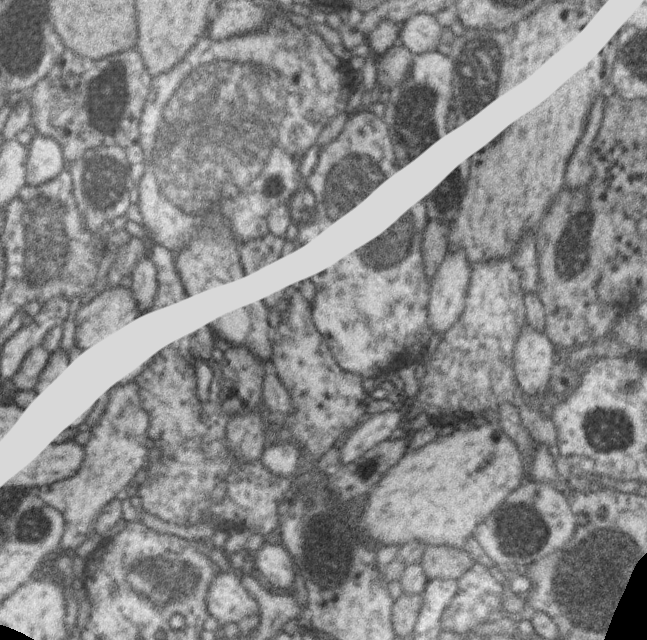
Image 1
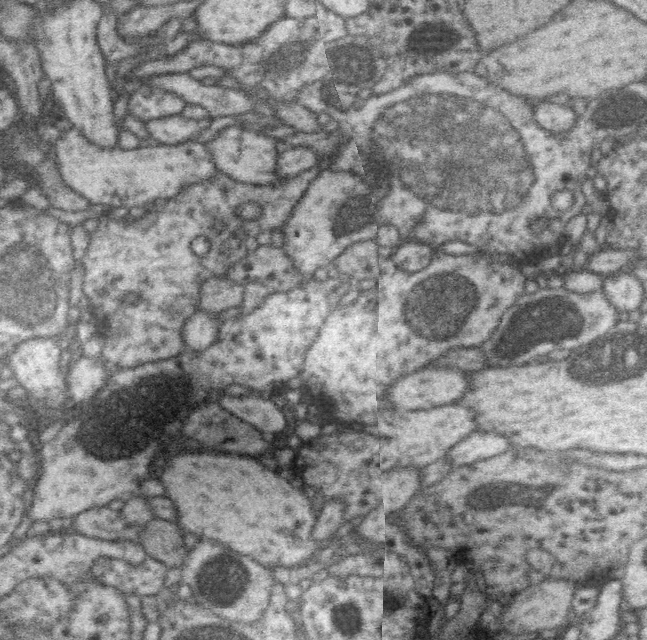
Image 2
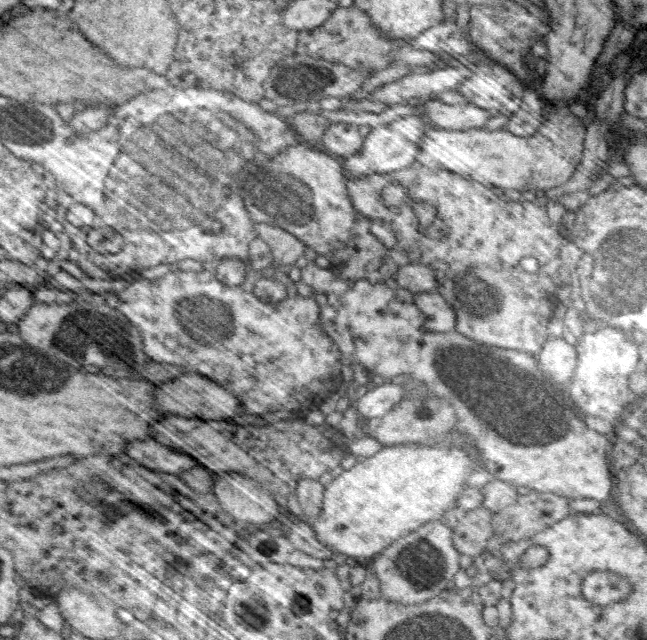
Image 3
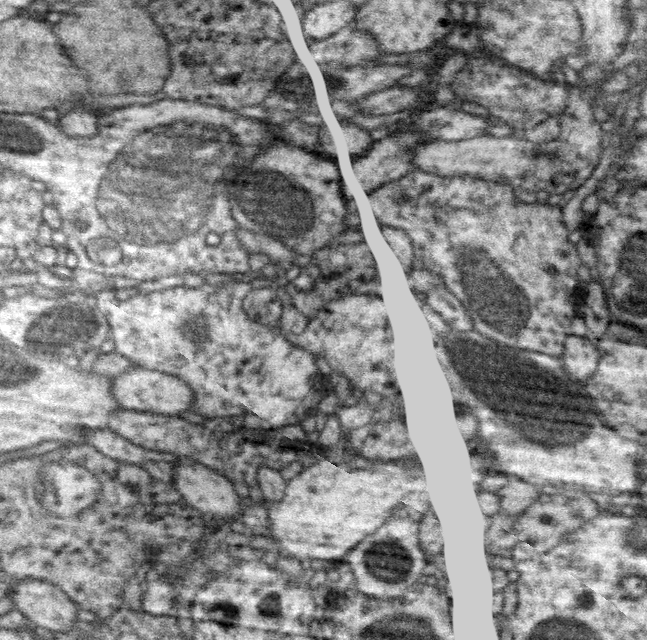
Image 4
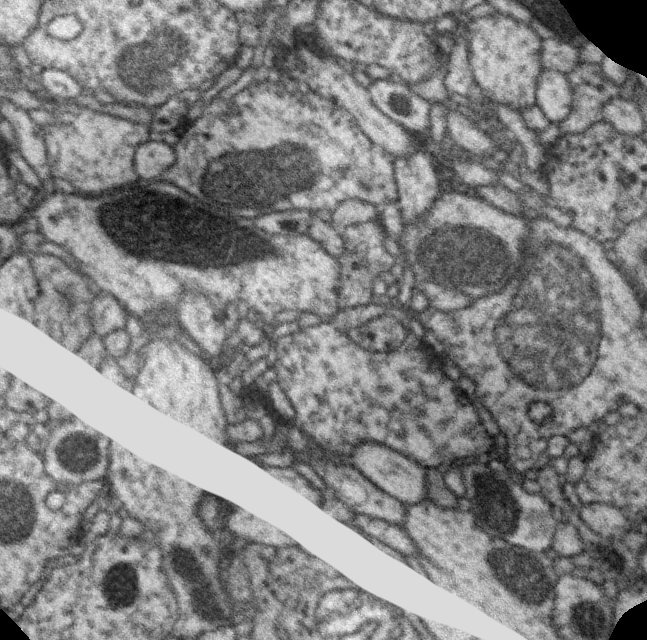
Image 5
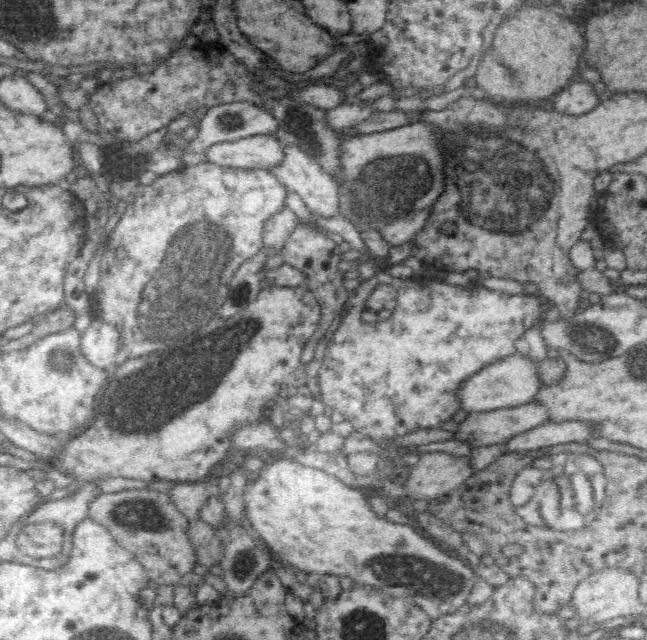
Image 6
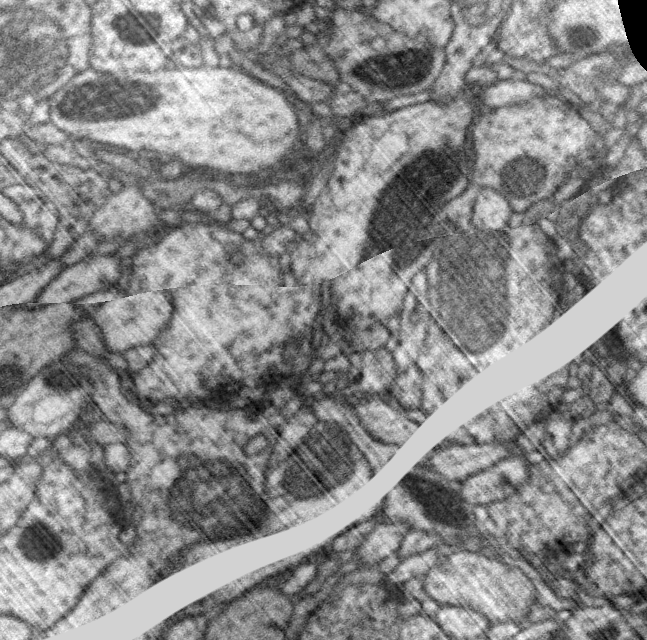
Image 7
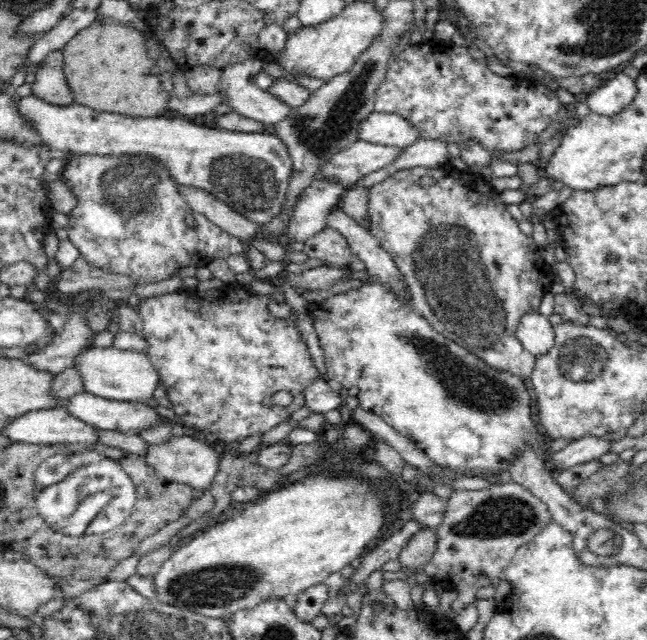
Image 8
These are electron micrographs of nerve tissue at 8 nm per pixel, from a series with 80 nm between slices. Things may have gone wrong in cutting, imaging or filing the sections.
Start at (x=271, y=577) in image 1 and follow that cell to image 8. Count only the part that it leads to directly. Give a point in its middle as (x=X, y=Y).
(x=535, y=333)

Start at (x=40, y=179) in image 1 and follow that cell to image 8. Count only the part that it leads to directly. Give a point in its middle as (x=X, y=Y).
(x=320, y=6)

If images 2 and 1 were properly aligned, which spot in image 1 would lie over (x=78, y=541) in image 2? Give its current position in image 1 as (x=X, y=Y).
(x=418, y=632)

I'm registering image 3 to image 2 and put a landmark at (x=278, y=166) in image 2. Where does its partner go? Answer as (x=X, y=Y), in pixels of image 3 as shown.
(x=370, y=152)

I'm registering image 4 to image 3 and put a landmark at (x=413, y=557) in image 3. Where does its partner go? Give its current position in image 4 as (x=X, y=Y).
(x=387, y=554)

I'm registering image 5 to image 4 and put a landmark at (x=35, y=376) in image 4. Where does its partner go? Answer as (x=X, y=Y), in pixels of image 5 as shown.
(x=474, y=543)

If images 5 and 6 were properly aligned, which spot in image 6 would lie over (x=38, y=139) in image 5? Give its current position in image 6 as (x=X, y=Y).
(x=0, y=414)

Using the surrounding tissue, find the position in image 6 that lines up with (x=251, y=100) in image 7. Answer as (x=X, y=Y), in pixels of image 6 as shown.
(x=290, y=533)

